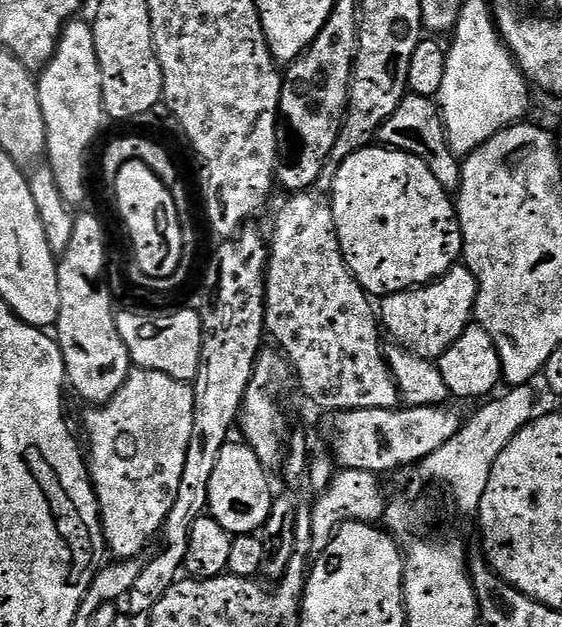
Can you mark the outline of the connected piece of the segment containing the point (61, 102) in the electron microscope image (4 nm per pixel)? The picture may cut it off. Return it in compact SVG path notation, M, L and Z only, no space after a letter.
M71 20L62 27L50 63L37 75L40 108L46 125L48 165L56 176L56 184L71 204L86 198L86 153L102 126L102 77L96 56L94 28L89 21Z

